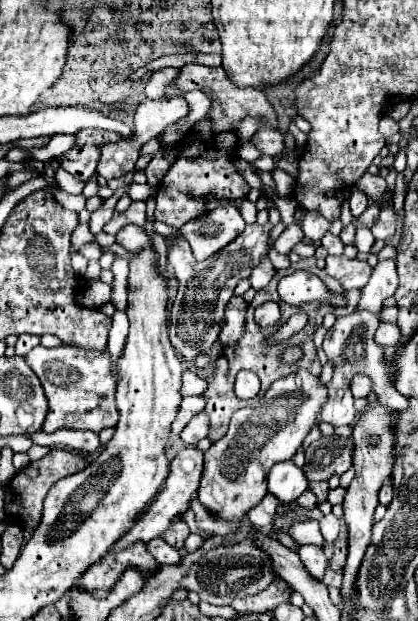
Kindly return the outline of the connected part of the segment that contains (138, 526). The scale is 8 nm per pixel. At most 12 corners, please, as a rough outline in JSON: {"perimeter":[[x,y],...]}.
{"perimeter":[[181,450],[153,506],[113,544],[121,552],[161,536],[195,498],[203,452]]}

